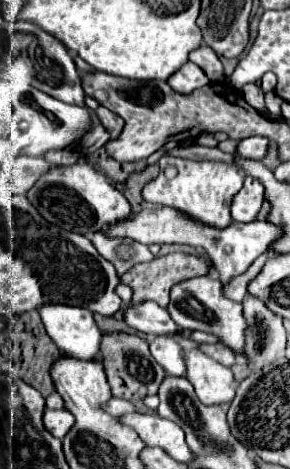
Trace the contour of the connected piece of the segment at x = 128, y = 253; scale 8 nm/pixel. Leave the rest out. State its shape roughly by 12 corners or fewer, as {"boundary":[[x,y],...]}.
{"boundary":[[95,234],[95,248],[123,276],[135,264],[155,258],[129,238]]}

